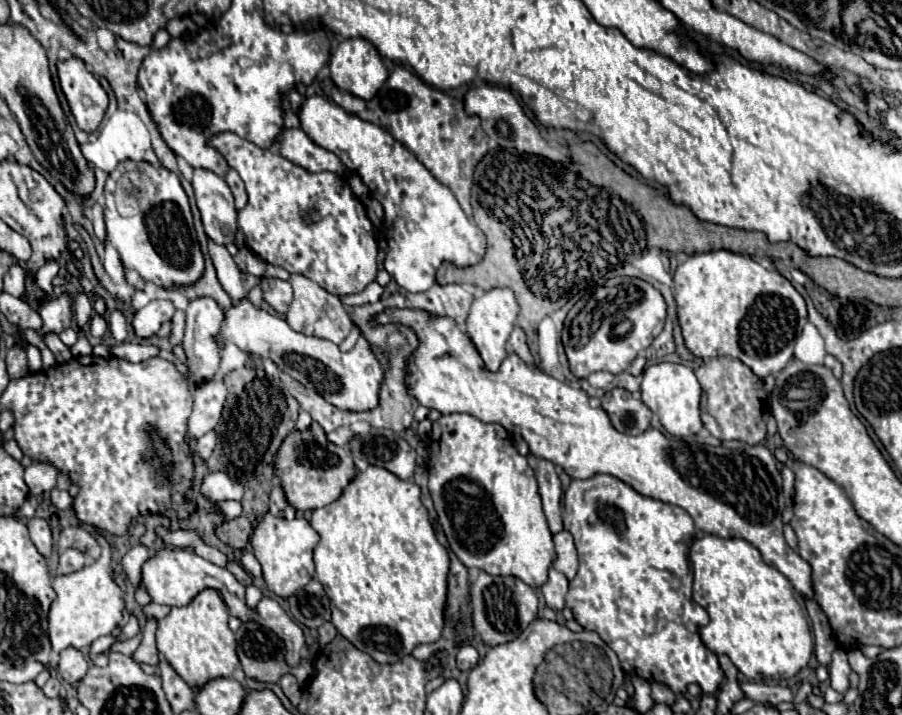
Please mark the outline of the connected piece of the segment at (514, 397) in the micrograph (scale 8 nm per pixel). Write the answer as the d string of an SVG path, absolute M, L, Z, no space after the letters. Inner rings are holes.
M385 310L375 318L375 324L383 322L399 322L411 326L419 336L419 350L413 356L413 364L417 372L409 376L409 392L419 400L419 404L427 408L435 408L441 414L465 412L483 422L501 424L507 432L519 432L529 444L531 454L537 458L551 460L559 464L571 478L591 478L595 474L611 474L617 480L629 484L643 496L653 500L661 500L667 504L681 506L695 522L695 526L703 532L717 534L723 538L743 538L751 542L763 554L763 560L777 568L781 574L789 578L795 592L805 598L813 596L811 588L811 566L787 546L783 538L783 520L781 514L785 510L783 498L783 478L777 470L775 456L761 444L745 446L729 450L725 446L707 446L697 444L695 440L683 440L667 436L655 428L645 430L639 436L629 436L617 432L603 408L591 408L589 396L581 388L571 388L565 382L555 380L553 376L529 368L517 354L509 354L497 372L487 372L483 364L479 364L479 354L475 354L475 346L465 332L451 318L433 318L425 312L417 310Z

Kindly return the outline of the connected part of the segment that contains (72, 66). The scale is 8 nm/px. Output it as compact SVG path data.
M79 58L59 62L57 70L63 94L69 102L77 126L83 132L95 132L109 106L109 96L105 88Z

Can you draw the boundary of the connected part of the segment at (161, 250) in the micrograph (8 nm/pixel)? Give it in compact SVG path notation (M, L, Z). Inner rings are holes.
M147 162L121 164L119 170L111 172L107 178L103 214L105 214L105 226L107 226L107 240L119 252L123 266L127 270L135 270L143 278L143 282L153 282L169 290L173 286L191 286L203 276L205 258L195 234L189 198L177 174L169 172L167 168L153 170L153 166ZM131 168L145 172L155 182L157 192L147 212L139 212L135 216L121 216L115 204L115 180L121 170L131 170Z

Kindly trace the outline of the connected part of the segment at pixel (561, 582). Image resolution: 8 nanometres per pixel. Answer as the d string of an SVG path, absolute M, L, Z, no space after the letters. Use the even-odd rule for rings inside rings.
M555 568L549 570L549 580L547 580L547 584L541 588L541 592L543 592L545 602L547 602L547 606L549 606L551 610L559 612L559 610L565 608L567 584L569 584L567 578L565 578L559 570L555 570Z

